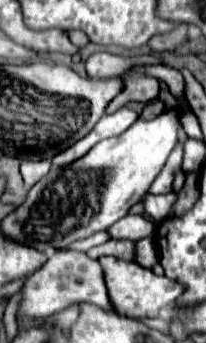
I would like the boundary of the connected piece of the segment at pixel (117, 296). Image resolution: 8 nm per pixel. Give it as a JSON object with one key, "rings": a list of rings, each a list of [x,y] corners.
{"rings":[[[100,257],[98,261],[104,271],[104,283],[108,287],[112,309],[118,315],[132,317],[132,319],[158,317],[158,311],[166,305],[172,305],[184,291],[176,281],[170,281],[168,277],[158,277],[150,269],[144,269],[134,261],[122,261],[116,257]]]}

